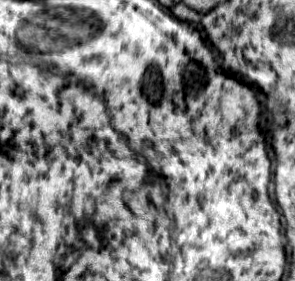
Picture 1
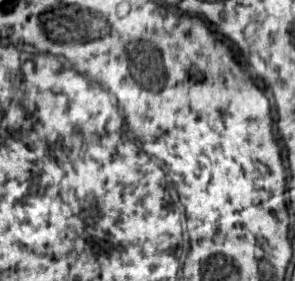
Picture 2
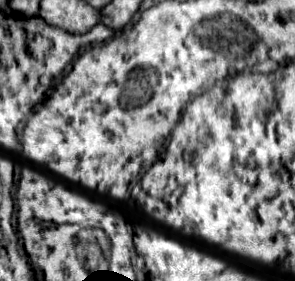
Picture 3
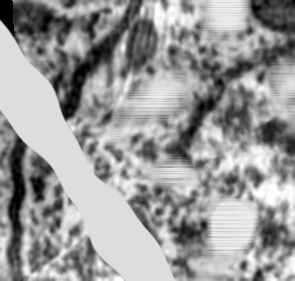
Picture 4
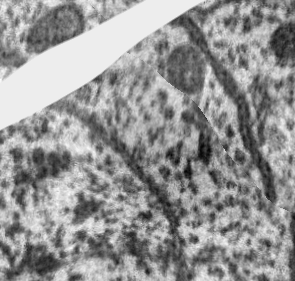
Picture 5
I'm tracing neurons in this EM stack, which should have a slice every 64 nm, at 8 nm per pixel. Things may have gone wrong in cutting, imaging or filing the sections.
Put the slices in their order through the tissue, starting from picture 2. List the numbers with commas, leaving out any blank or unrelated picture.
2, 3, 1, 4, 5

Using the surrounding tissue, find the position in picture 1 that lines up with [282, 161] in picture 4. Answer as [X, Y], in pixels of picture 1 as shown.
[22, 160]

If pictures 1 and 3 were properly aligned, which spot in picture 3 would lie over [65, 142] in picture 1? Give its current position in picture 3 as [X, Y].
[221, 167]

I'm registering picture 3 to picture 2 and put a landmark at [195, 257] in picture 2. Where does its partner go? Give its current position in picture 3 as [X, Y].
[113, 230]

